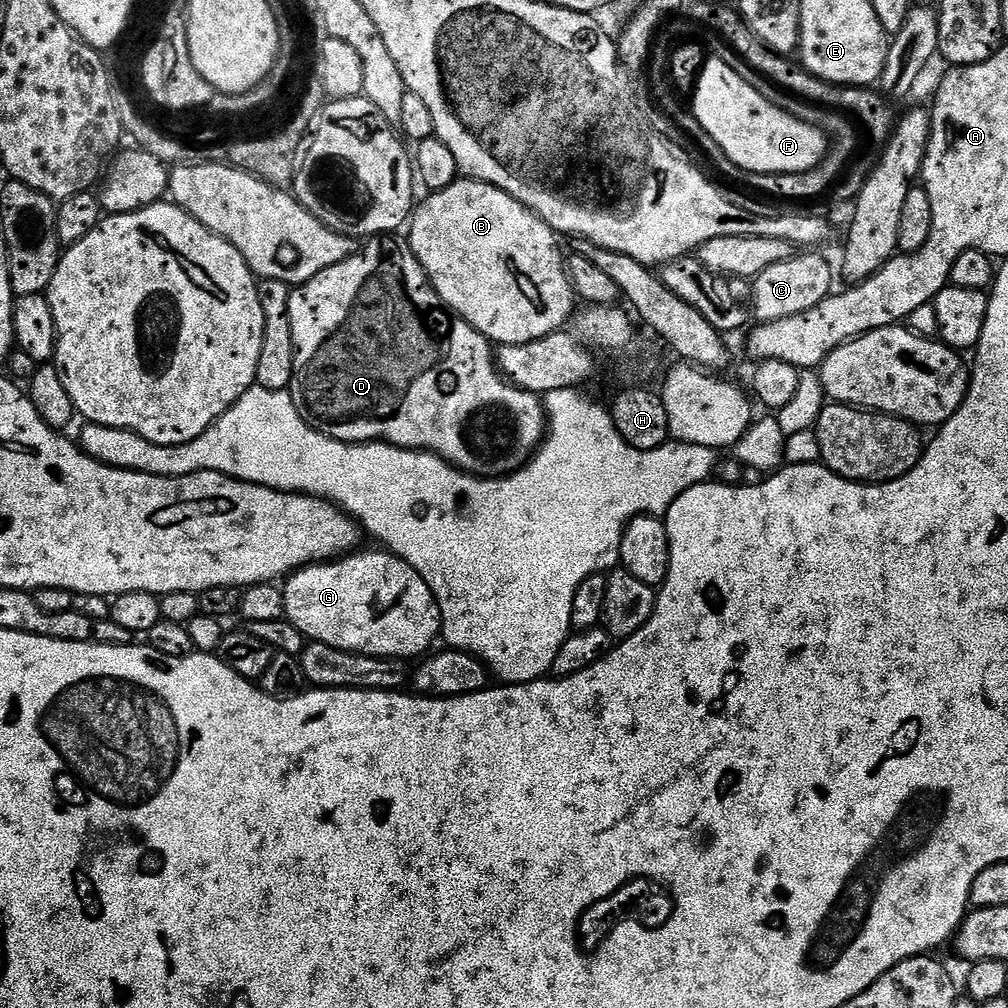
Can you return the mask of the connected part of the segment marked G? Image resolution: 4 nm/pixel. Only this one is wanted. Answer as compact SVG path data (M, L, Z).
M357 550L323 564L310 564L287 577L282 584L286 598L285 617L294 626L298 626L300 633L309 641L334 646L338 650L357 652L359 656L380 656L383 660L412 662L415 656L423 657L442 632L440 607L430 586L426 586L414 566L391 552L364 551Z

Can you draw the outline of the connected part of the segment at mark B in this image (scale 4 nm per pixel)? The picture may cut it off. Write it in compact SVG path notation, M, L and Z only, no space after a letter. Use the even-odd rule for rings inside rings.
M458 178L446 190L434 192L425 195L425 200L415 205L414 211L410 217L410 227L407 229L407 243L412 249L412 253L418 258L418 262L424 267L424 272L428 275L428 281L432 283L432 288L440 295L441 302L445 308L451 310L459 319L465 320L472 328L488 337L489 341L501 344L525 344L541 340L550 335L551 332L561 331L565 327L564 323L571 321L574 316L574 293L572 284L568 281L568 269L566 267L565 257L560 257L560 248L556 245L558 241L557 233L552 231L552 227L545 220L538 219L525 204L519 204L510 194L498 190L481 180L470 180L467 178Z

